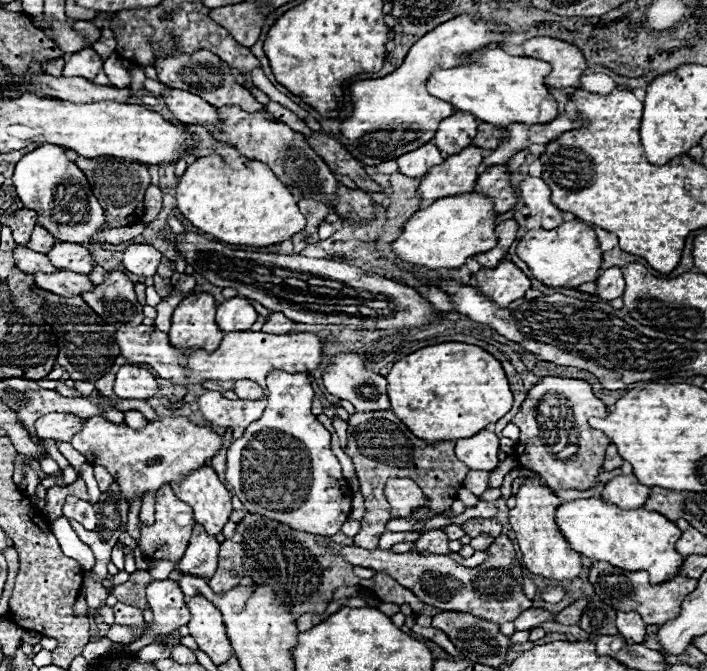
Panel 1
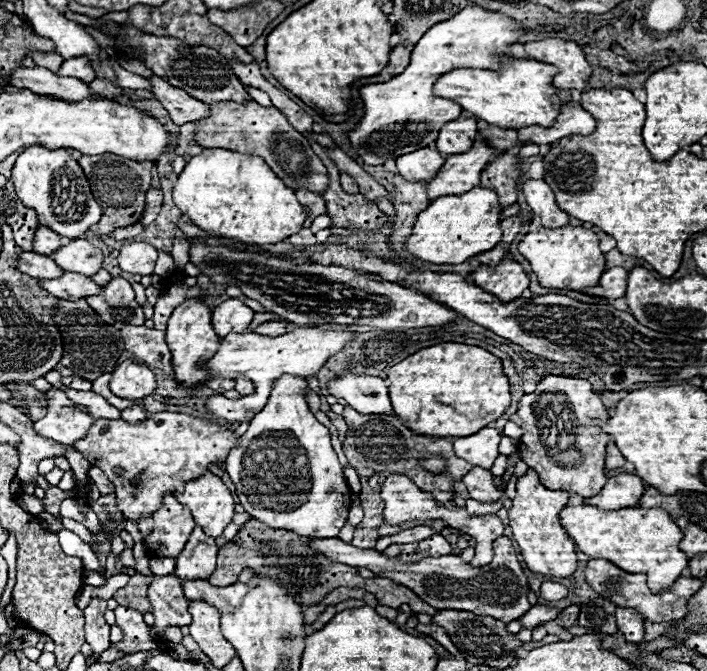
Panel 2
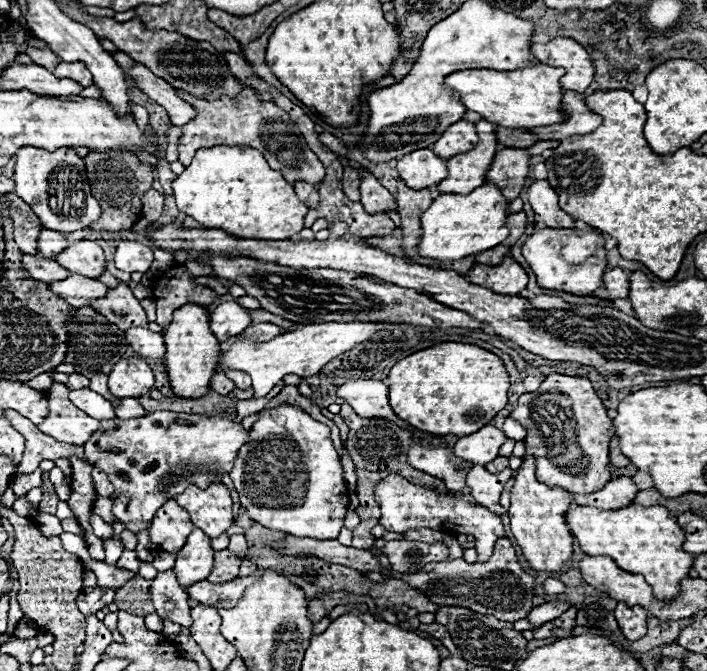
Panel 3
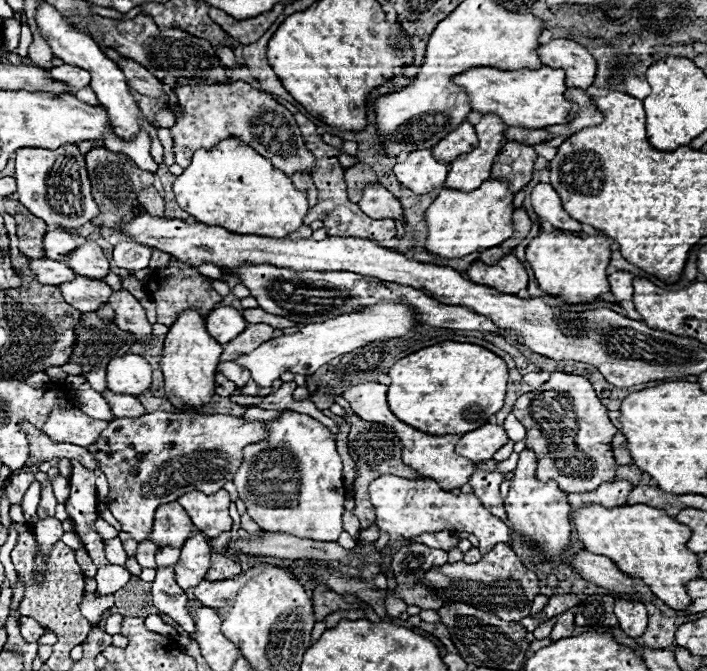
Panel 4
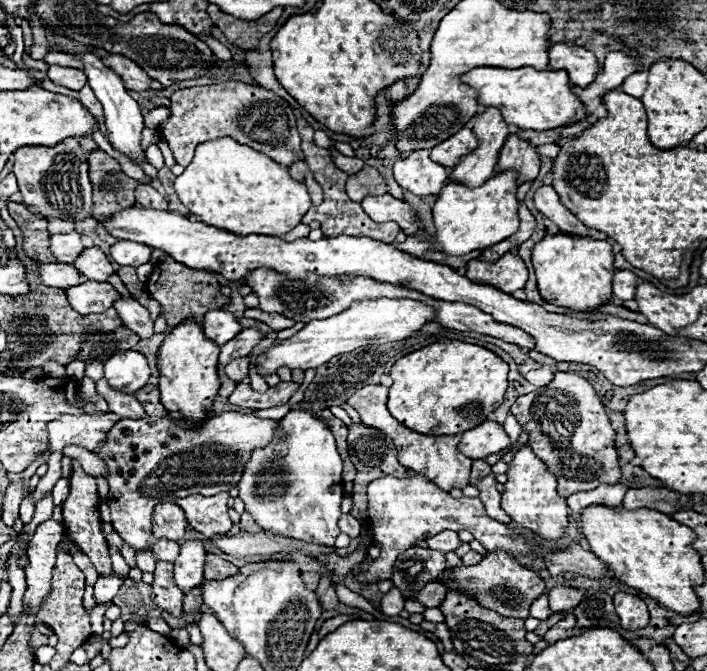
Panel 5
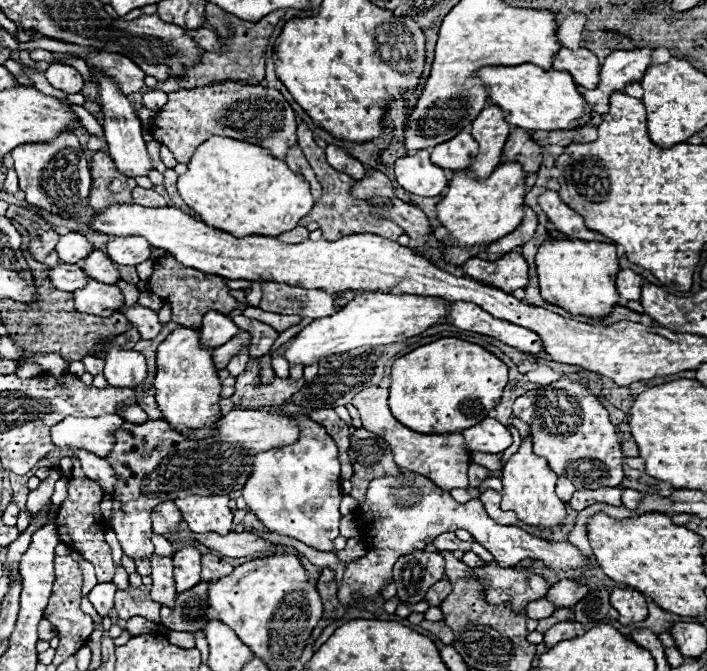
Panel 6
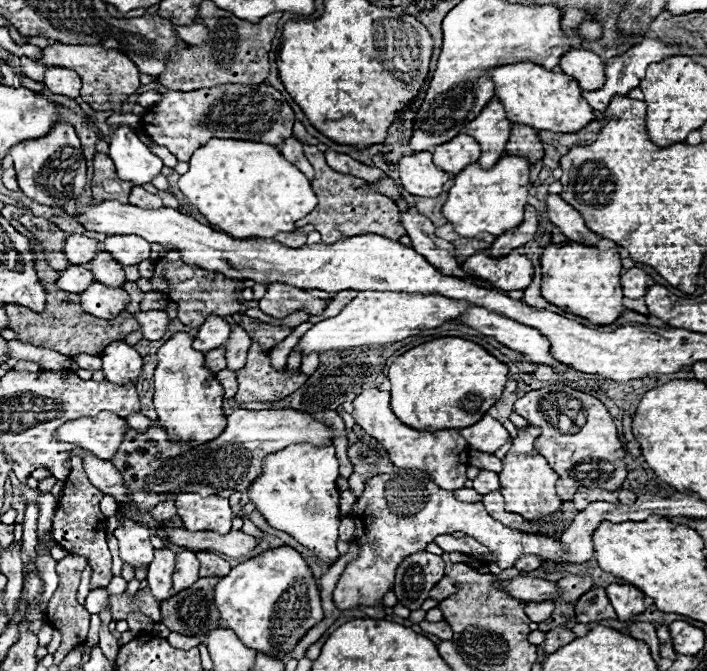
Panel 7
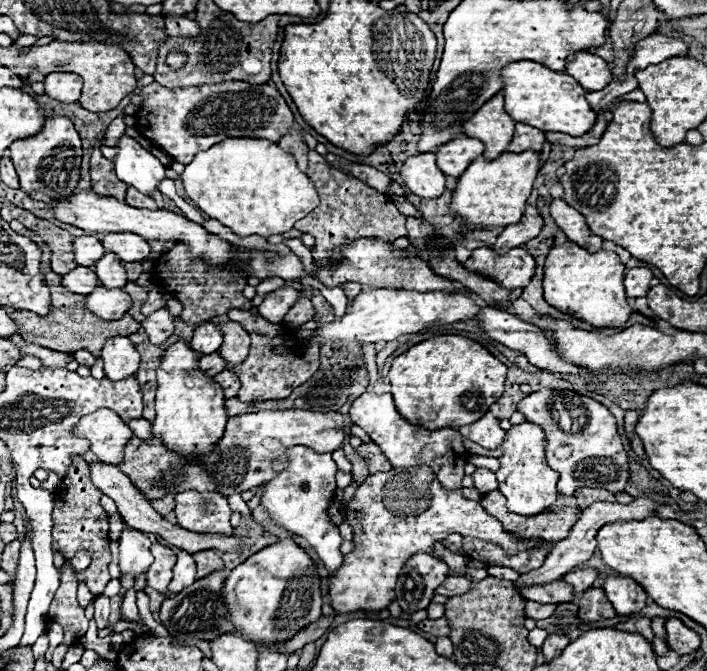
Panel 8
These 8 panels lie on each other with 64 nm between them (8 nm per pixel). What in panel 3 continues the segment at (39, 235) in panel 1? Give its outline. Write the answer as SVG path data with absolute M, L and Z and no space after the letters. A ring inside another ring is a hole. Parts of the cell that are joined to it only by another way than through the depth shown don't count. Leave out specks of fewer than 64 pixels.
M42 228L40 238L38 238L38 254L46 256L46 258L52 258L52 256L60 254L60 250L66 248L68 244L70 244L70 242L68 242L68 238L66 238L62 232Z

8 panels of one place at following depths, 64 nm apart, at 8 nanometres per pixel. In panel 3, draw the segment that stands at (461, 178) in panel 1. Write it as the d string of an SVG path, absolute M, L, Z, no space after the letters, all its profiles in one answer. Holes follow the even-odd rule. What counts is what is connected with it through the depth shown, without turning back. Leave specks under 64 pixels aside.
M480 120L478 128L478 144L474 150L466 154L452 156L448 160L448 176L436 184L436 192L440 194L468 194L474 188L484 184L484 174L492 164L492 158L498 150L496 144L496 126L492 122Z

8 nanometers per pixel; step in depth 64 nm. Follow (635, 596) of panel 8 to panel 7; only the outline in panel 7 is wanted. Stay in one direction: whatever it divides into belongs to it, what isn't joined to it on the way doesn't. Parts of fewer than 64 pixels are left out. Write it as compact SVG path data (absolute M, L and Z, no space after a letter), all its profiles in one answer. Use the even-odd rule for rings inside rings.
M610 584L606 588L606 592L618 614L618 620L622 620L622 622L636 620L636 616L640 616L646 610L644 592L640 592L632 584Z

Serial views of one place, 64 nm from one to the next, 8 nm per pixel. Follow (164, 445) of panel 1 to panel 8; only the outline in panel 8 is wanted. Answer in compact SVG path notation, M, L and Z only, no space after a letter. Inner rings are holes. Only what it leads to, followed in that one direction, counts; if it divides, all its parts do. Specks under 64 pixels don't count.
M260 410L232 416L214 450L192 462L178 452L168 450L160 436L152 436L150 442L132 436L124 446L124 460L118 468L134 482L148 502L166 494L178 494L178 490L218 490L232 496L260 486L278 474L284 466L274 460L282 458L292 446L302 444L316 452L334 452L336 448L342 448L352 436L350 426L352 424L348 424L348 418L340 412L322 414L310 410ZM126 526L120 532L120 572L134 578L144 574L152 562L150 546L152 542L148 540L146 532Z

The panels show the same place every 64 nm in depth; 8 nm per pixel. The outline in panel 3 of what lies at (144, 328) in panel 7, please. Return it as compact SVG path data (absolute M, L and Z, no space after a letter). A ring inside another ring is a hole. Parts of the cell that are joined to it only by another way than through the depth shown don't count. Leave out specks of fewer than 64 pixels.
M118 282L116 288L110 288L108 294L104 298L98 298L92 302L92 308L106 316L108 322L120 326L122 330L128 328L148 328L148 320L146 320L146 312L140 306L140 302L132 296L132 290L128 288L126 282Z

